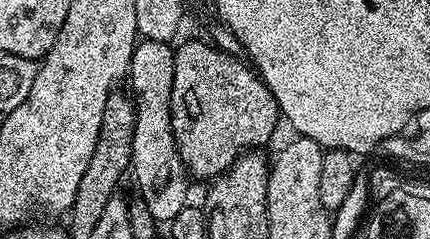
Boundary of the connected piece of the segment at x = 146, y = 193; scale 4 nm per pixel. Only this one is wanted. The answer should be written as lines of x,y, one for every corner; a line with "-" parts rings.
140,40
131,56
129,70
130,92
135,102
135,126
133,127
133,151
130,176
135,176
139,188
138,200
149,207
149,215
157,223
170,223
189,204
187,181
189,174
175,146
171,126
171,88
173,87
174,48
165,41

